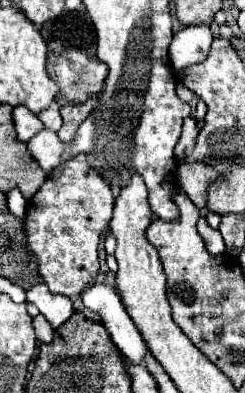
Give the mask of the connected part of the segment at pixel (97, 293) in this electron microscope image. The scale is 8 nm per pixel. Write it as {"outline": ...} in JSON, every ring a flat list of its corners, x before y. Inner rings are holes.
{"outline":[[92,285,82,293,84,305,100,315,102,325,110,333,114,345,126,355,132,363,144,363,146,343,142,341,140,331,134,327,134,321,126,313,126,307,118,295,116,285]]}

